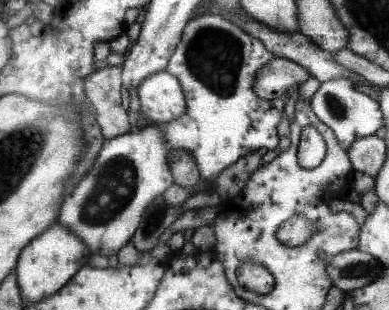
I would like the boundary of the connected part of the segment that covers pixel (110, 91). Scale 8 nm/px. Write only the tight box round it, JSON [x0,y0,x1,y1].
[84,65,130,139]

